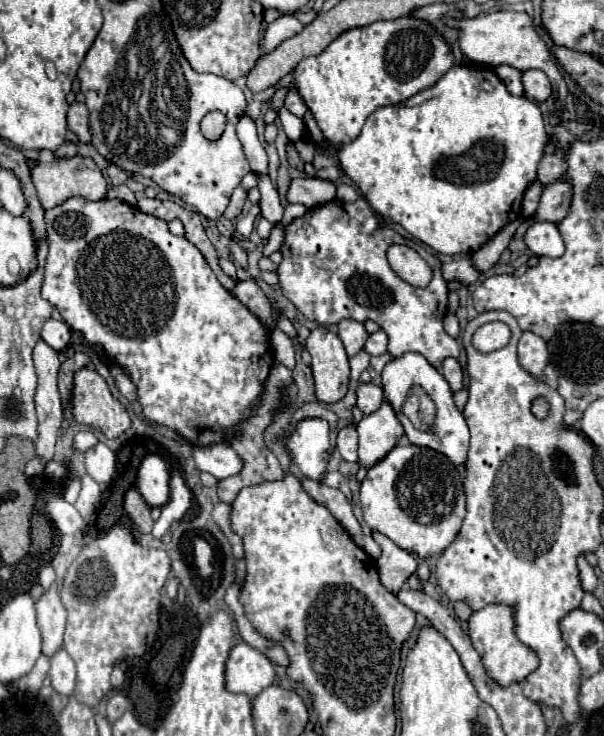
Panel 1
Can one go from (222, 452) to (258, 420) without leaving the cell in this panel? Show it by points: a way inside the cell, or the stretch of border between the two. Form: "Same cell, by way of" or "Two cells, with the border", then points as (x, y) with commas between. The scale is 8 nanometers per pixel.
Two cells, with the border (216, 482), (236, 476), (244, 468), (244, 461), (236, 454), (236, 451), (230, 446), (227, 439)

